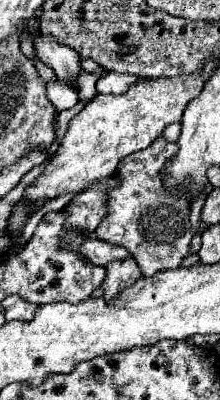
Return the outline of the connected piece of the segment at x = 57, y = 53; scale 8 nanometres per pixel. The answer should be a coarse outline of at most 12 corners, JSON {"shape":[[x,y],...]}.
{"shape":[[34,36],[34,50],[60,82],[78,80],[80,62],[70,46]]}

